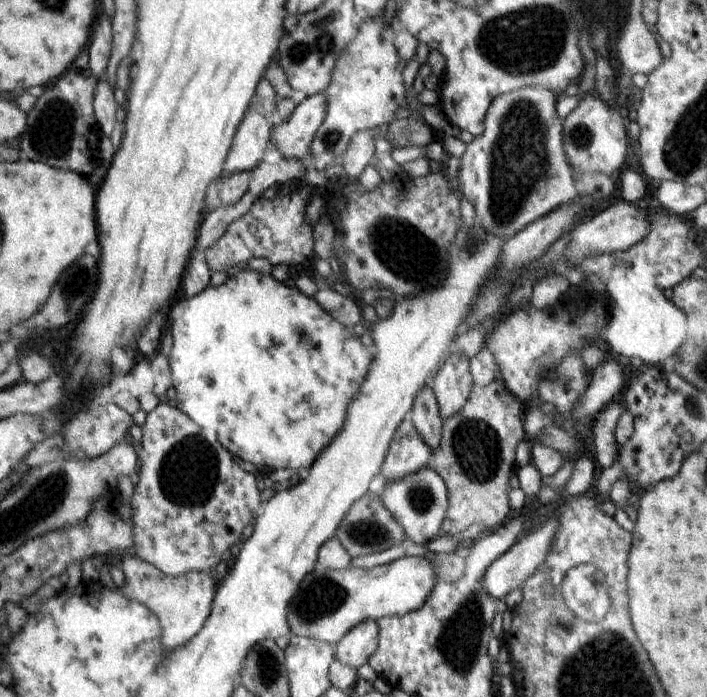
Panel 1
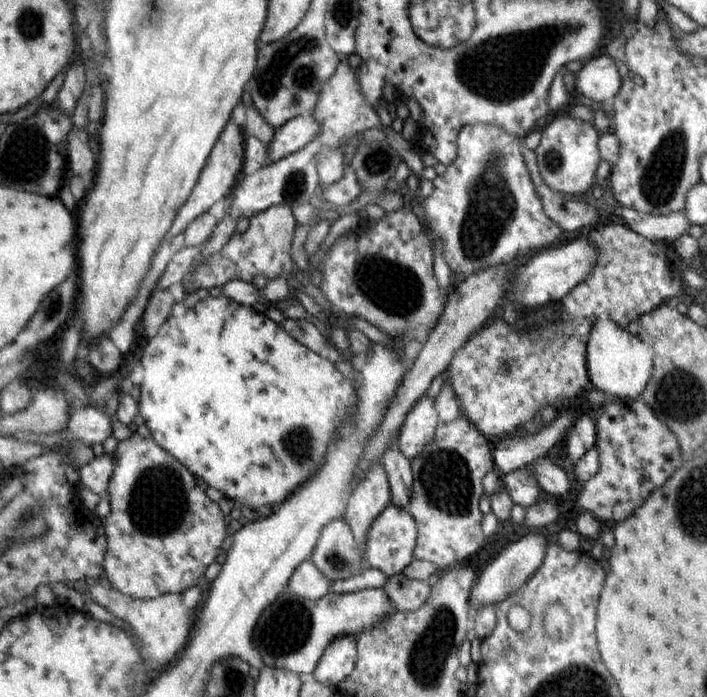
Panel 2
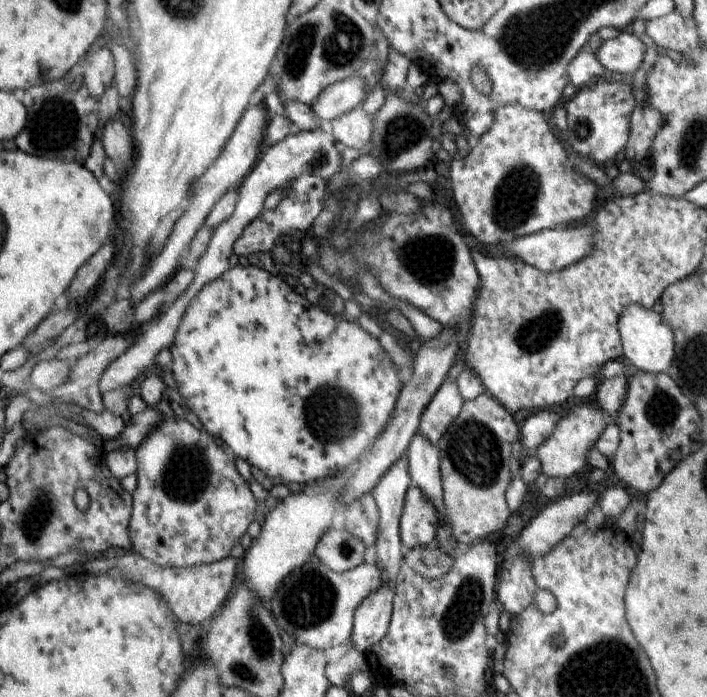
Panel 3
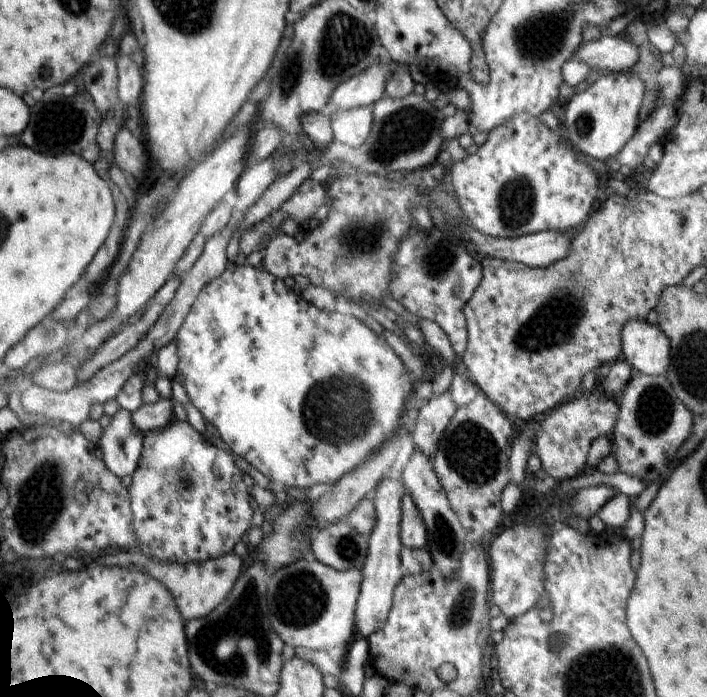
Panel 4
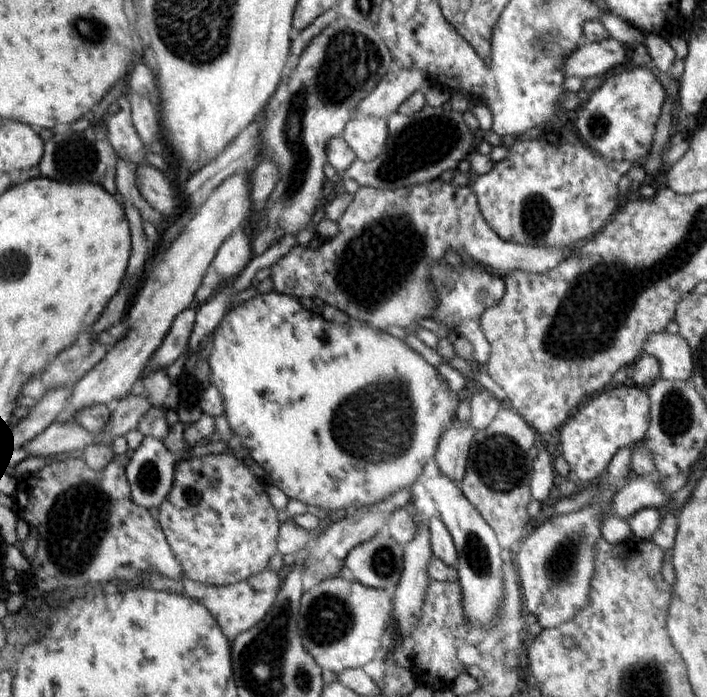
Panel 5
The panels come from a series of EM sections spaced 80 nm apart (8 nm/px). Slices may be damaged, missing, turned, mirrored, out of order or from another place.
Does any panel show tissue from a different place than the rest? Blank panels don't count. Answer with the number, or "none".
none

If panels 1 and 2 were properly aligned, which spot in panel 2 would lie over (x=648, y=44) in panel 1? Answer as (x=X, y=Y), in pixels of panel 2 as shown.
(x=620, y=73)

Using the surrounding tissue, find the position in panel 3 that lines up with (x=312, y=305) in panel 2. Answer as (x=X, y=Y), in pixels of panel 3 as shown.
(x=341, y=276)

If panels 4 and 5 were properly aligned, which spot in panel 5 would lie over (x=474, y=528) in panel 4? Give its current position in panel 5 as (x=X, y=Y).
(x=508, y=538)

